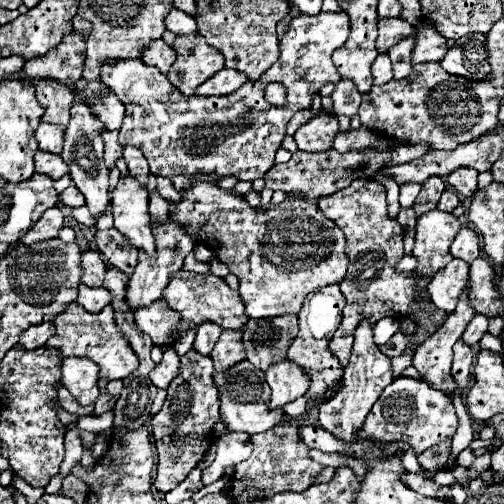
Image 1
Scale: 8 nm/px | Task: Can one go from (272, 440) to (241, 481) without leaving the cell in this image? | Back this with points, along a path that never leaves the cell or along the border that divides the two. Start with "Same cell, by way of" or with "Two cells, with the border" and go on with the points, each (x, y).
Same cell, by way of (253, 459)

